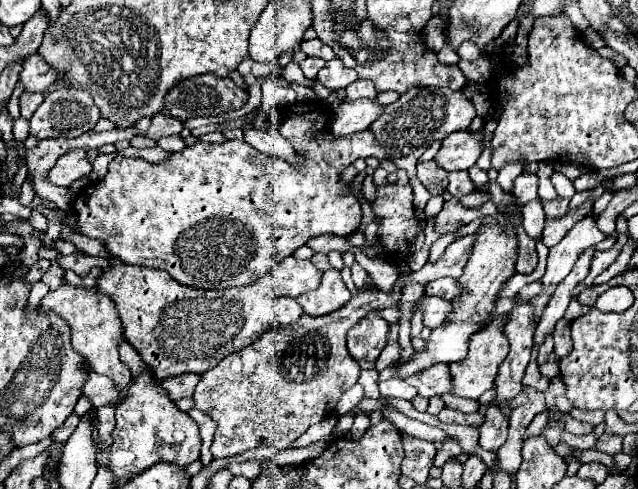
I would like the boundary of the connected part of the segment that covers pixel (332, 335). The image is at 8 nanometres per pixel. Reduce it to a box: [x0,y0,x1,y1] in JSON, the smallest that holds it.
[192,233,476,459]

